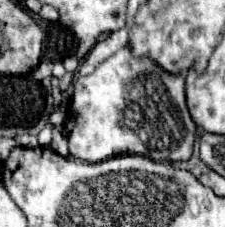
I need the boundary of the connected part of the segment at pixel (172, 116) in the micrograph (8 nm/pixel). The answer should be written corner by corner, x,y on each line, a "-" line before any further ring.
127,46
99,64
93,74
77,78
71,118
65,124
71,156
85,162
121,154
139,154
159,162
189,160
197,136
185,102
185,78
159,70
147,58
133,58

